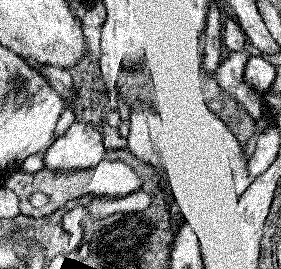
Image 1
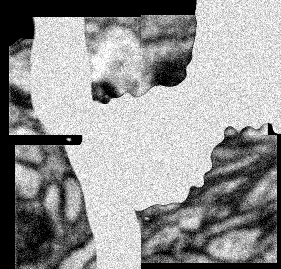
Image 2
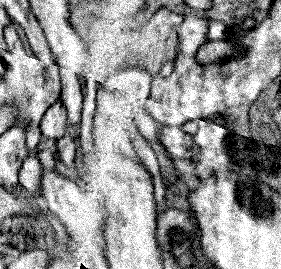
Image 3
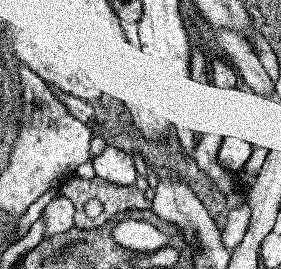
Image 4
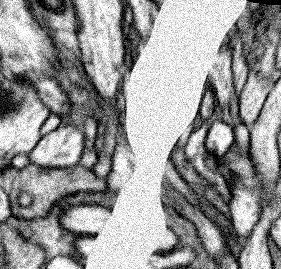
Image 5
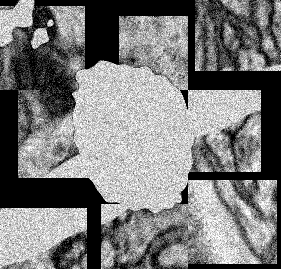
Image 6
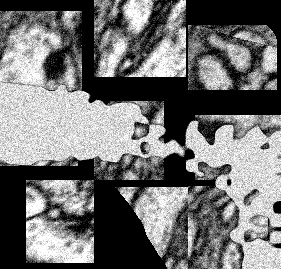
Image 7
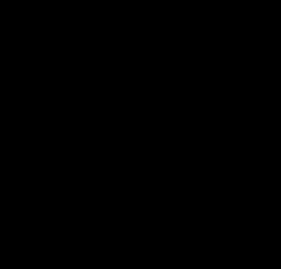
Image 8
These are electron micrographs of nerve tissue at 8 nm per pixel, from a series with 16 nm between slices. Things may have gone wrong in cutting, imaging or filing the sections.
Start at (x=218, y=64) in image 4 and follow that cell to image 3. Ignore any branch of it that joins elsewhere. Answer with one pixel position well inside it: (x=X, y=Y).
(x=65, y=145)

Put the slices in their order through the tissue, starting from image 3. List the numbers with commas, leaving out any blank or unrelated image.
3, 6, 2, 7, 5, 1, 4

